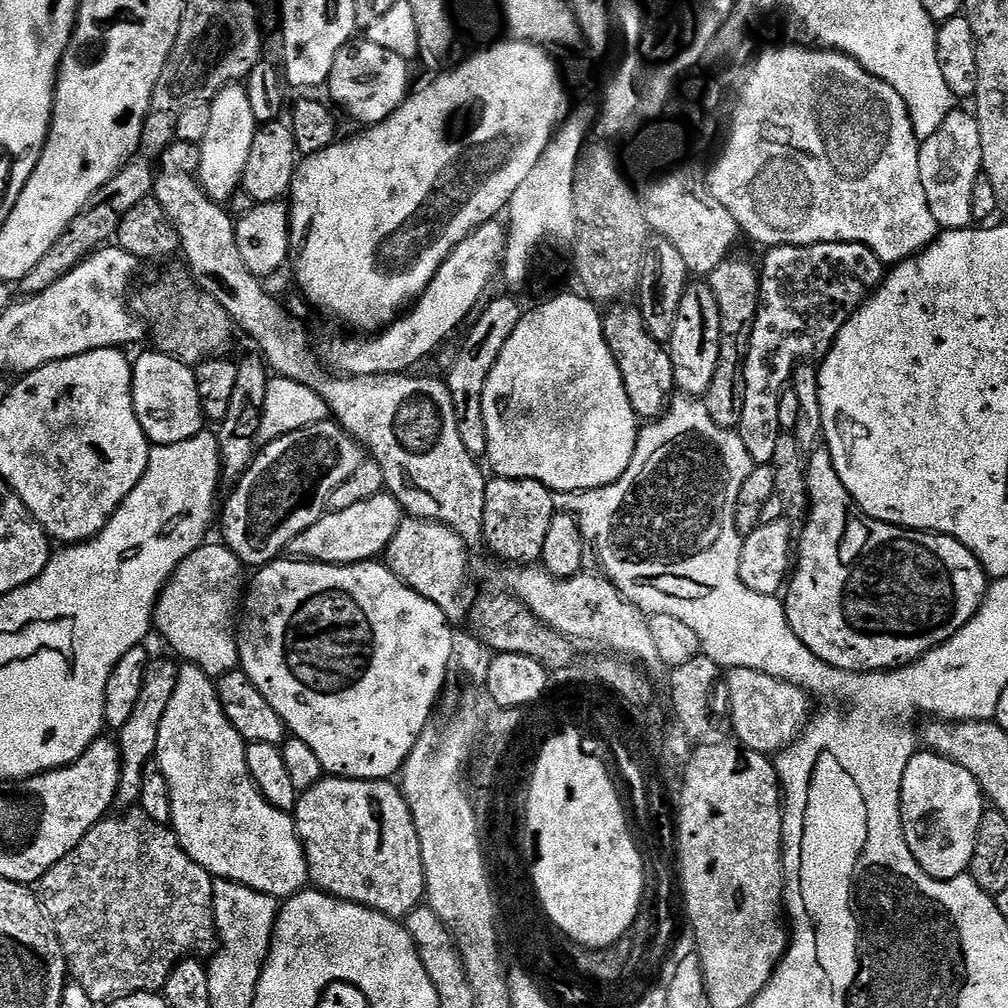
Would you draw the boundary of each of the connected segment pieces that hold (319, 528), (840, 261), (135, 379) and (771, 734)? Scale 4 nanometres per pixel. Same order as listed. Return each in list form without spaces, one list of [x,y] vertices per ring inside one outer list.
[[[388,494],[367,498],[364,502],[336,511],[324,513],[314,526],[302,530],[290,545],[296,558],[319,560],[324,564],[362,564],[375,561],[387,553],[390,542],[406,519],[404,508]]]
[[[820,243],[775,245],[767,249],[768,257],[760,272],[760,311],[754,321],[756,332],[750,347],[771,355],[772,364],[780,364],[780,372],[788,368],[794,375],[798,363],[823,359],[831,351],[842,326],[883,283],[886,268],[875,251],[860,243]]]
[[[159,350],[151,351],[142,353],[138,358],[135,357],[132,369],[132,391],[136,398],[136,412],[140,416],[149,441],[153,445],[159,446],[182,442],[201,435],[205,431],[206,417],[204,415],[204,401],[200,399],[200,381],[197,369],[177,356]]]
[[[733,668],[727,674],[728,692],[732,695],[732,720],[740,735],[739,743],[745,749],[779,754],[804,735],[814,708],[809,693],[799,684],[749,668]]]

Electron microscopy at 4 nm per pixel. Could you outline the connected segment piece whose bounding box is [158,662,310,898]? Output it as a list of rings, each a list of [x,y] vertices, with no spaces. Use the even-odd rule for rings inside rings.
[[[192,662],[185,663],[180,669],[180,681],[174,698],[166,708],[166,718],[162,720],[158,764],[160,760],[161,766],[164,767],[164,776],[172,790],[171,823],[182,837],[183,843],[190,849],[191,855],[195,856],[197,862],[208,869],[213,877],[244,884],[268,896],[297,896],[310,884],[308,853],[297,817],[264,797],[249,767],[250,748],[246,737],[232,723],[228,709],[220,699],[217,681],[211,679],[213,677],[204,668]]]

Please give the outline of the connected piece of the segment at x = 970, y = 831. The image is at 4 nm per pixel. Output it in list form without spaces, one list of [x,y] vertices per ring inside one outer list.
[[[931,750],[917,751],[912,761],[906,766],[904,775],[904,798],[902,807],[906,813],[907,823],[910,825],[911,835],[914,837],[914,851],[920,865],[937,880],[952,880],[955,876],[963,876],[969,871],[970,865],[977,859],[980,832],[986,813],[986,793],[980,787],[975,773],[966,766],[939,752]]]

